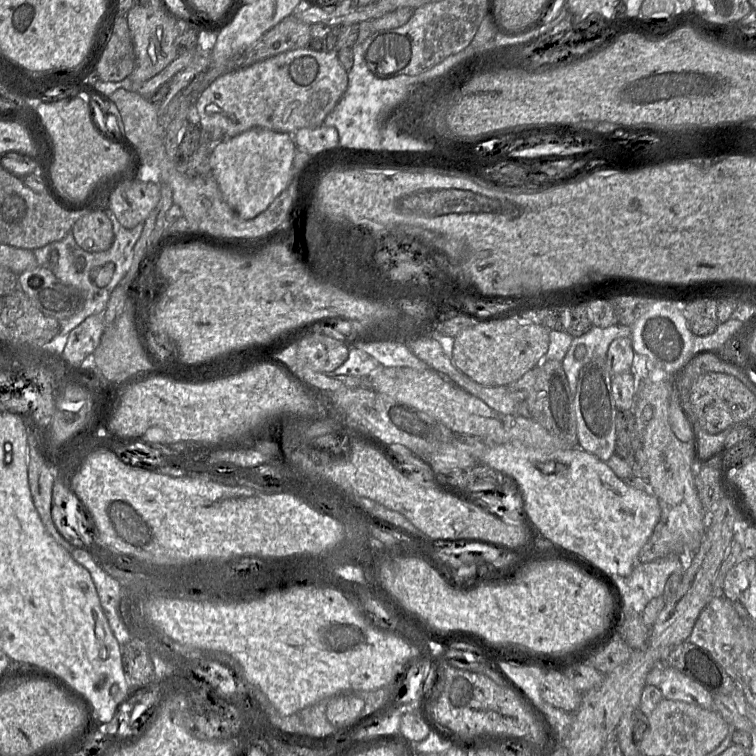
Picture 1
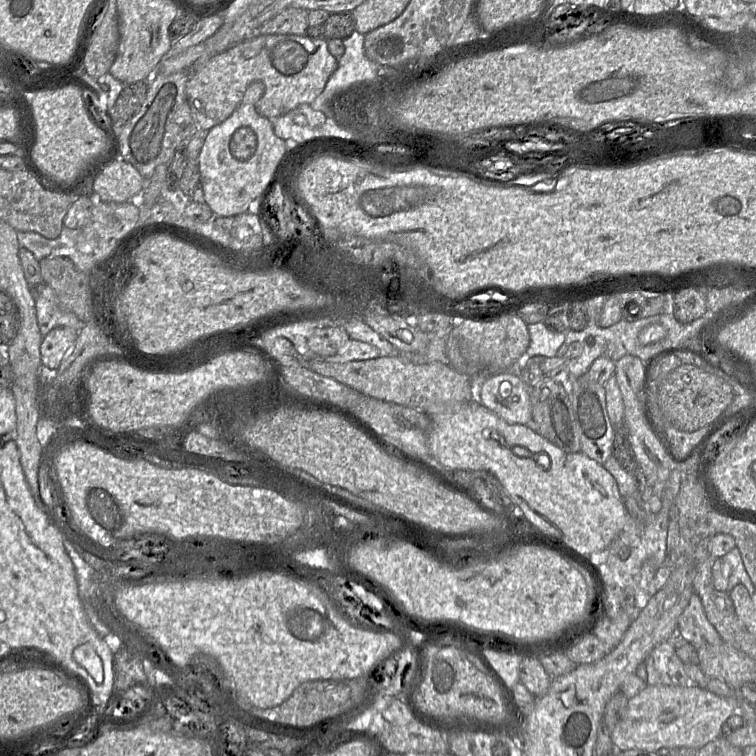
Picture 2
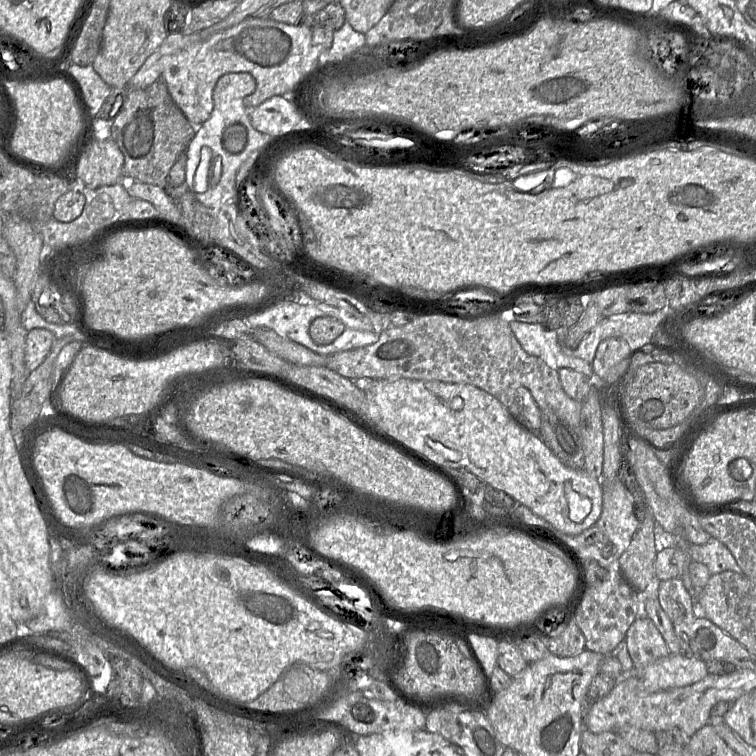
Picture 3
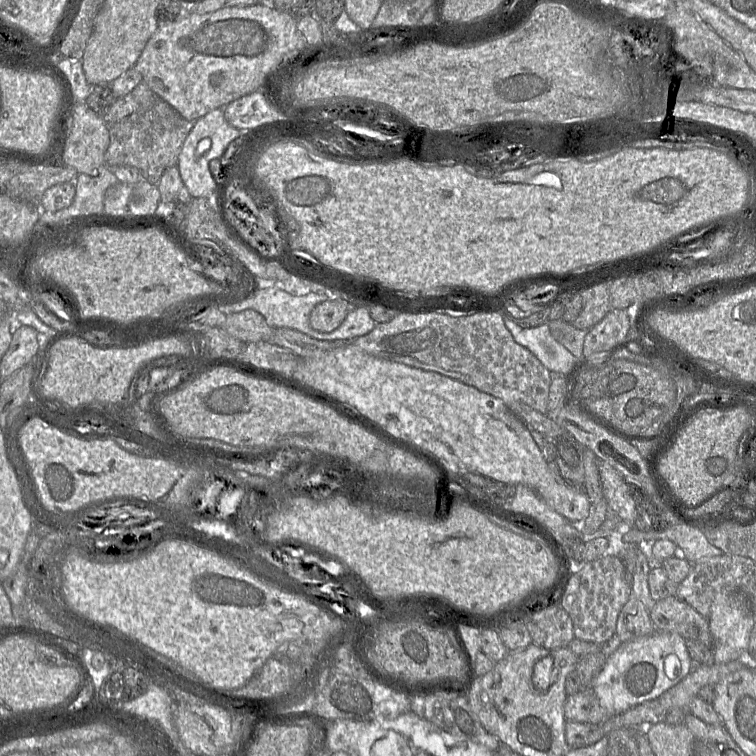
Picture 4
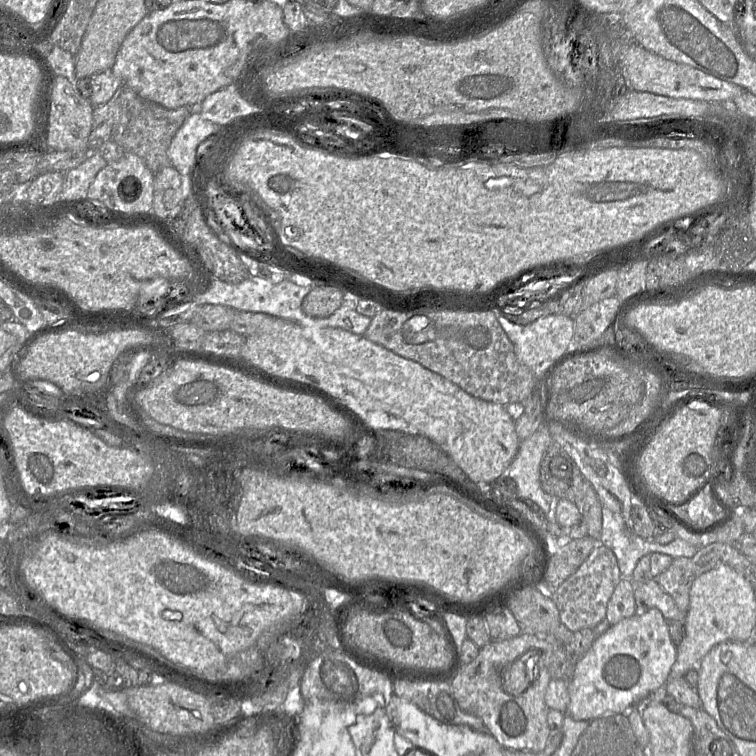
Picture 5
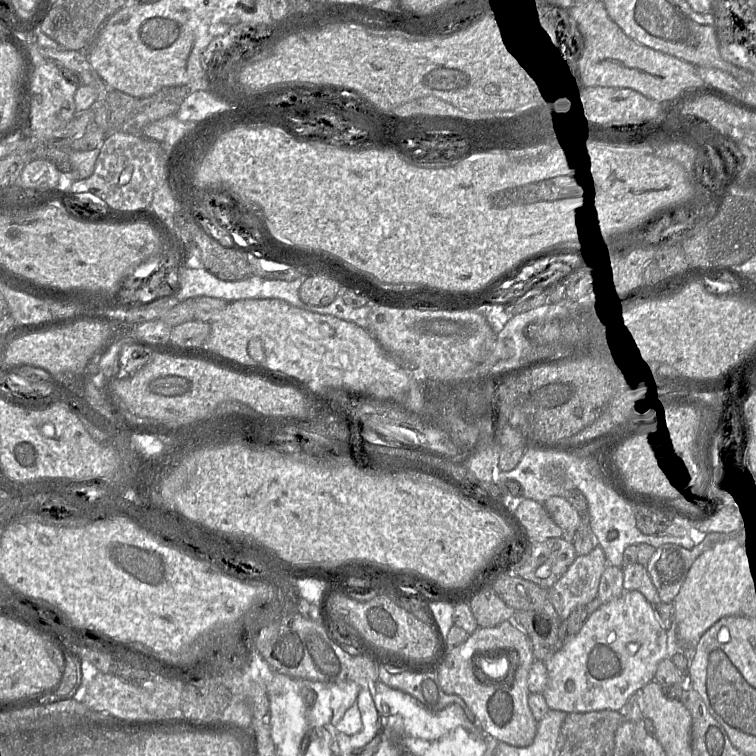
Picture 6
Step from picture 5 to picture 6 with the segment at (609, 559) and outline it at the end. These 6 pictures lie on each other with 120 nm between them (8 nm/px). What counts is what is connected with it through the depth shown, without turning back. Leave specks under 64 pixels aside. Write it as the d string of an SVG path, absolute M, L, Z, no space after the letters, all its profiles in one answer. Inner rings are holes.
M600 546L590 553L577 556L565 574L548 589L551 600L559 618L565 620L577 608L586 605L597 598L600 578L608 566L608 560Z

